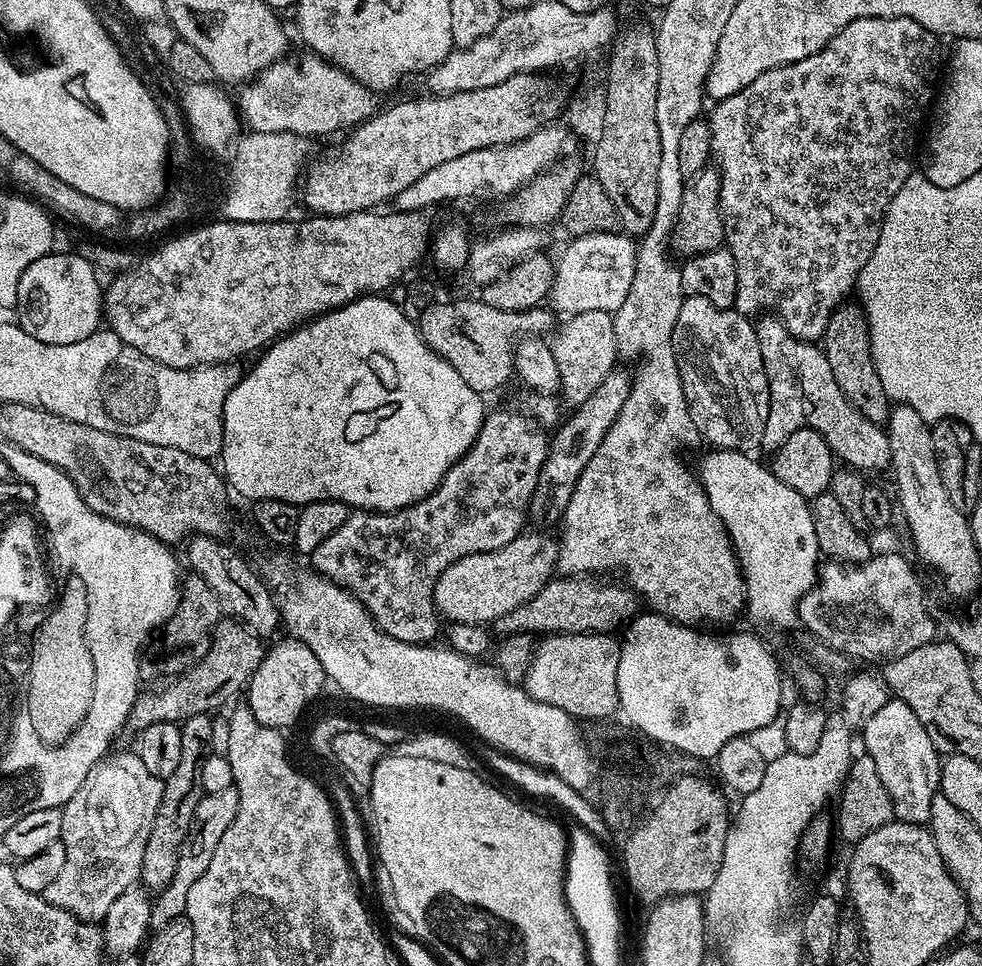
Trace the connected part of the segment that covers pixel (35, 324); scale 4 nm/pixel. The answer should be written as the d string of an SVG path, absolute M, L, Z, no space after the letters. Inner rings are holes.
M53 250L48 255L30 262L22 282L18 282L18 302L15 311L20 312L18 323L26 334L47 344L82 342L94 334L102 324L101 277L90 262L75 251Z

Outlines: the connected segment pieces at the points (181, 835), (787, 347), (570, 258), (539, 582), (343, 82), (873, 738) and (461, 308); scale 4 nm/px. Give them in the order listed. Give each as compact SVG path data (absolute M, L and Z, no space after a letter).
M191 716L180 724L182 734L182 758L174 769L174 774L164 781L162 802L158 802L158 814L154 814L154 826L150 826L150 838L146 838L146 850L142 854L142 870L139 883L149 893L158 894L174 878L178 866L178 854L184 845L186 834L192 825L198 802L206 795L202 786L202 762L210 755L213 717Z
M764 314L755 321L756 337L758 338L758 350L762 350L762 362L766 370L768 379L768 393L770 394L770 406L768 407L768 417L766 418L766 430L762 430L762 442L760 448L774 454L794 434L794 430L809 428L818 434L830 446L833 457L841 465L854 468L861 474L868 472L880 472L889 467L892 462L890 454L890 442L888 441L887 431L881 425L870 422L862 415L838 390L838 382L834 382L834 373L830 371L830 362L826 362L826 354L823 347L817 346L810 340L799 340L786 330L783 320L776 319L771 314Z
M619 231L586 234L567 242L568 249L561 254L560 260L558 256L555 261L556 277L550 293L551 307L557 313L564 312L565 317L594 310L616 313L626 294L630 294L630 282L634 282L637 245Z
M521 532L512 544L493 552L458 558L434 586L436 611L451 623L495 625L502 614L526 603L551 580L559 563L559 543L546 534Z
M305 51L304 56L289 54L283 60L276 60L268 68L257 72L251 80L239 89L238 111L245 125L252 132L293 132L299 136L315 138L328 136L339 128L351 130L357 124L363 124L378 111L377 93L370 91L362 82L358 82L348 72L343 72L336 64L323 60L314 52Z
M890 698L886 706L870 718L860 736L864 738L865 753L873 759L878 776L890 794L895 819L905 824L925 825L933 798L939 791L942 760L922 722L910 706Z
M482 298L436 303L429 303L423 309L425 312L420 320L418 316L420 337L428 343L430 350L434 350L434 354L450 362L450 366L462 374L466 386L475 392L489 394L513 379L514 372L508 369L508 344L504 344L504 320L508 320L508 316L500 316L502 310L494 310L494 306Z

